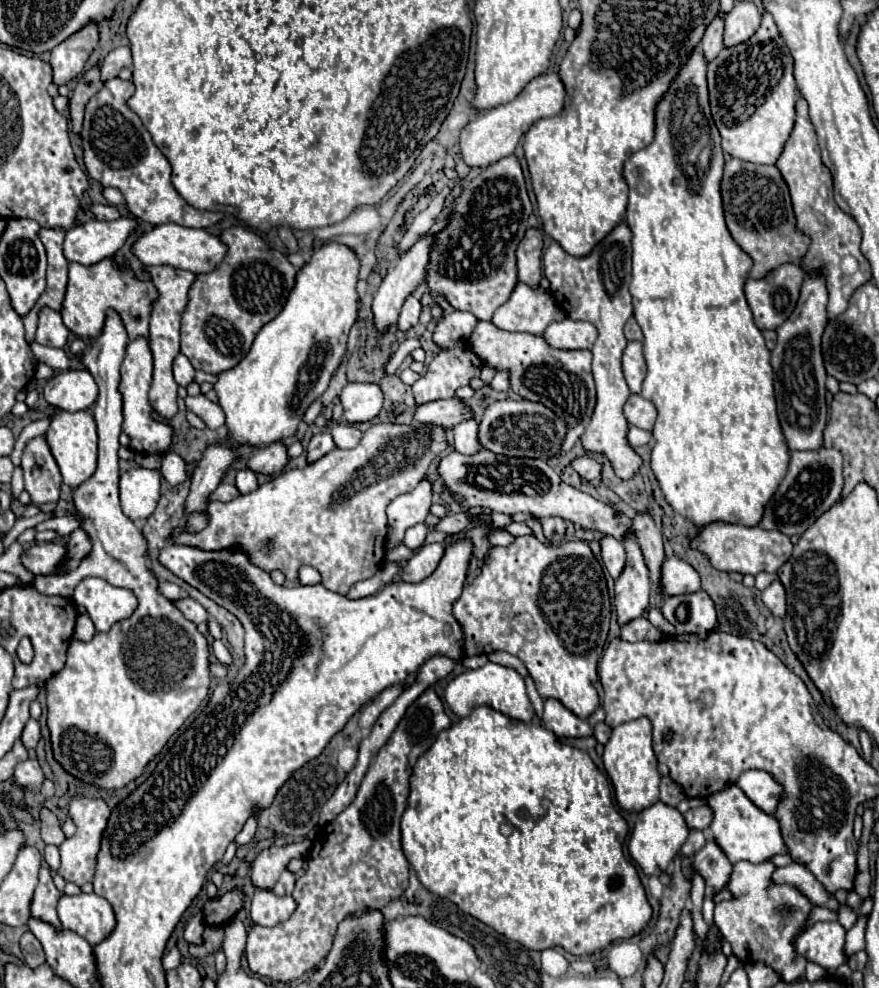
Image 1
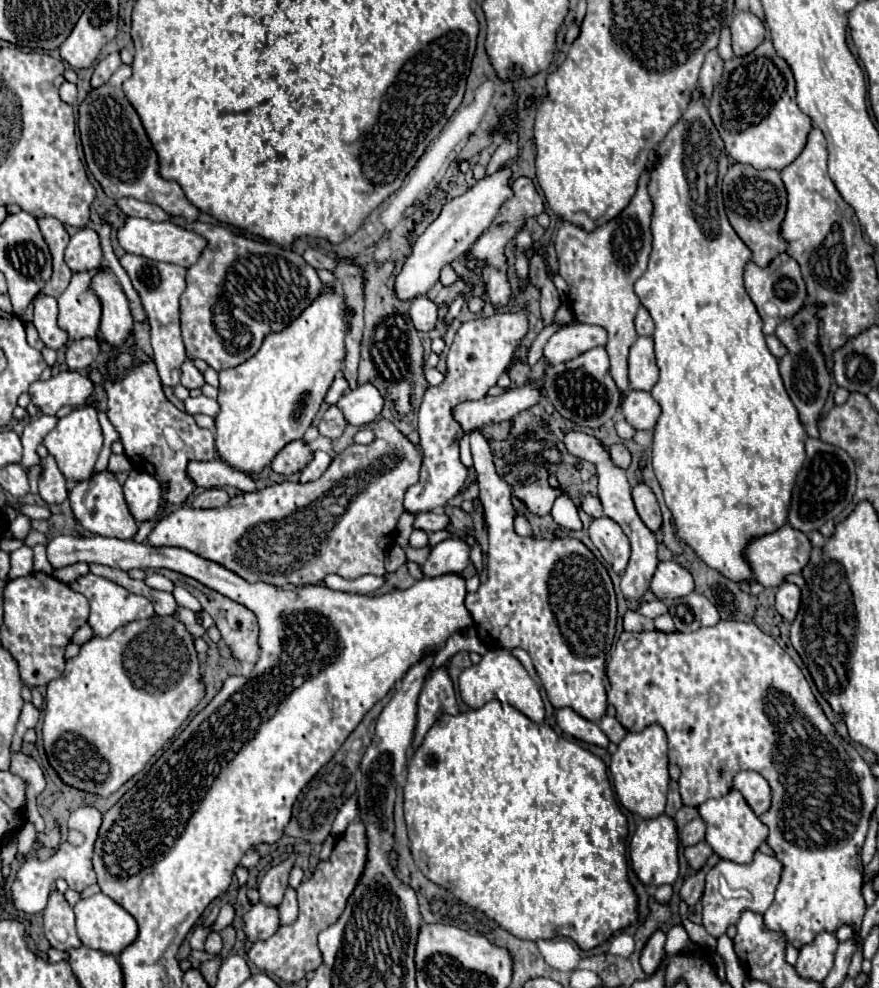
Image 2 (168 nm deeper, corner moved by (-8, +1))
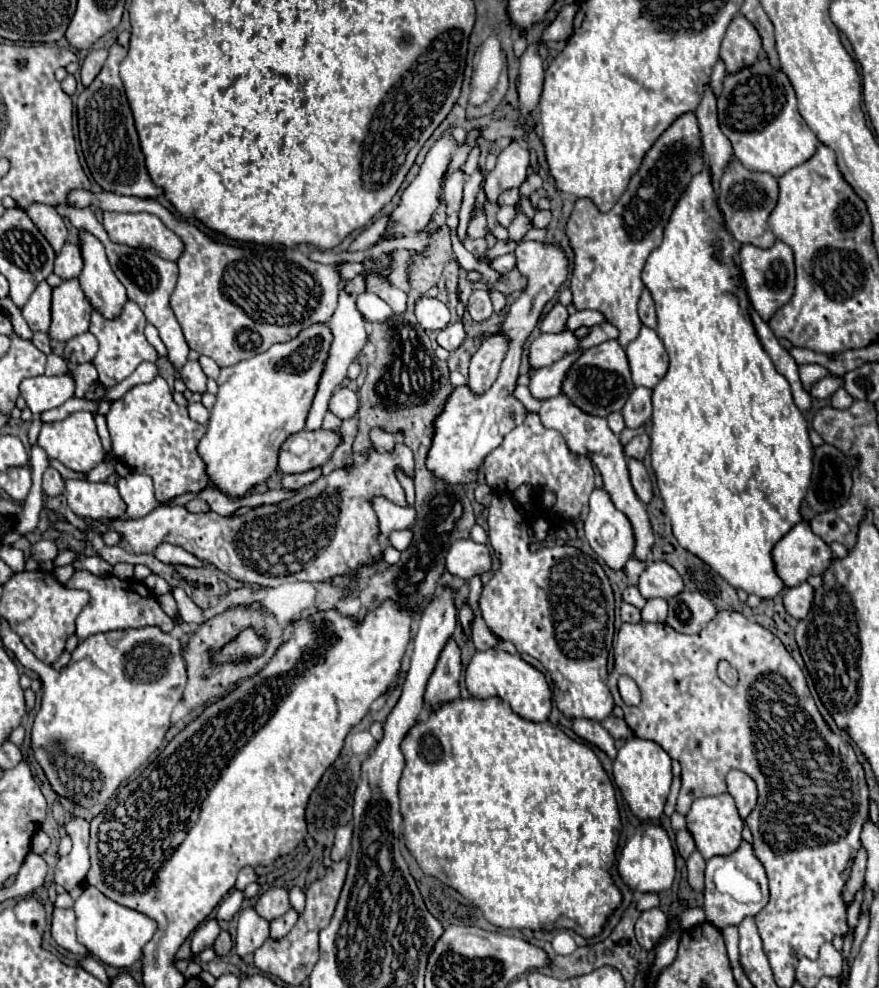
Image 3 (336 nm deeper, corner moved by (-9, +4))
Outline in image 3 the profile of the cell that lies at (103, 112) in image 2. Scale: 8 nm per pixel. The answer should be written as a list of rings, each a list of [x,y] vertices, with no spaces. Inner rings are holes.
[[[115,42],[109,48],[109,58],[97,78],[79,94],[79,142],[91,176],[103,190],[123,196],[155,198],[163,192],[151,182],[145,170],[145,158],[139,146],[139,136],[133,126],[133,114],[123,90],[123,82],[119,78],[119,64],[125,56],[127,48]]]

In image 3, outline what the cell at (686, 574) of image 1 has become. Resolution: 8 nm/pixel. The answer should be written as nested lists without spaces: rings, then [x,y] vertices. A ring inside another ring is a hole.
[[[649,562],[639,576],[639,592],[643,598],[673,598],[683,590],[683,580],[667,562]]]

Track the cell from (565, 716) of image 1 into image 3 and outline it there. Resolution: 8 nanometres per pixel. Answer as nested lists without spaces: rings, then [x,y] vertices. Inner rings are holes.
[[[577,718],[577,720],[573,720],[573,732],[579,738],[583,738],[585,742],[589,742],[593,746],[599,746],[599,750],[603,750],[611,760],[615,758],[615,754],[617,754],[615,740],[613,740],[613,736],[599,722]]]

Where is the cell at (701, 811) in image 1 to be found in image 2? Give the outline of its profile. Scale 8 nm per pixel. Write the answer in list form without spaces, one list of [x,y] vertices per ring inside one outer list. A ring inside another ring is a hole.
[[[696,817],[696,819],[692,819],[692,821],[680,831],[680,841],[682,841],[684,847],[686,847],[686,845],[696,845],[696,843],[700,843],[700,841],[704,839],[704,835],[706,835],[704,819],[702,819],[702,817]]]

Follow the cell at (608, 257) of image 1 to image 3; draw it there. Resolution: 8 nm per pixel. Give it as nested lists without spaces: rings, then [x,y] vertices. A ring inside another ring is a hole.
[[[687,112],[687,114],[683,114],[683,116],[679,116],[659,138],[657,138],[657,142],[649,148],[649,152],[645,154],[645,158],[643,158],[643,162],[641,162],[641,166],[639,166],[639,170],[631,176],[631,182],[629,182],[629,186],[627,186],[627,190],[625,190],[625,194],[617,200],[617,204],[609,210],[609,212],[599,212],[597,210],[597,206],[589,200],[589,198],[581,198],[581,200],[577,200],[577,204],[575,204],[575,210],[573,210],[573,214],[571,214],[571,218],[569,218],[569,222],[567,222],[567,236],[571,238],[571,248],[573,248],[573,252],[575,252],[575,270],[573,270],[573,276],[571,276],[571,292],[573,292],[573,306],[577,308],[577,310],[585,310],[585,308],[593,308],[593,310],[599,310],[601,314],[605,314],[605,318],[607,318],[607,322],[611,322],[613,326],[617,326],[619,328],[619,338],[617,338],[617,342],[621,344],[621,346],[627,346],[631,340],[635,340],[637,338],[637,334],[639,334],[639,330],[641,330],[641,320],[639,320],[639,316],[637,316],[637,302],[639,302],[639,296],[641,296],[641,292],[643,292],[643,288],[645,288],[645,284],[641,282],[641,270],[643,270],[643,266],[645,266],[645,260],[647,260],[647,256],[661,244],[661,240],[663,240],[663,230],[665,230],[665,224],[669,222],[669,214],[673,212],[673,206],[677,204],[677,198],[681,198],[681,194],[685,192],[685,186],[689,186],[689,182],[691,182],[691,178],[693,178],[693,174],[699,174],[703,168],[705,168],[705,162],[703,162],[703,156],[699,154],[699,150],[701,150],[701,132],[699,132],[699,126],[697,126],[697,118],[695,118],[695,114],[693,112]]]

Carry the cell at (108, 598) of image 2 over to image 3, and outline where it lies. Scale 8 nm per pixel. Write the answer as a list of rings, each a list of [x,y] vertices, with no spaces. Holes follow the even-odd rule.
[[[75,572],[71,580],[65,584],[67,588],[77,588],[89,592],[91,600],[81,610],[81,614],[75,620],[75,636],[79,640],[85,640],[87,636],[99,634],[99,632],[111,632],[111,630],[127,630],[127,628],[145,628],[145,626],[157,626],[165,632],[173,630],[173,620],[161,610],[155,594],[143,584],[135,580],[119,580],[117,576],[99,578],[89,572]]]

